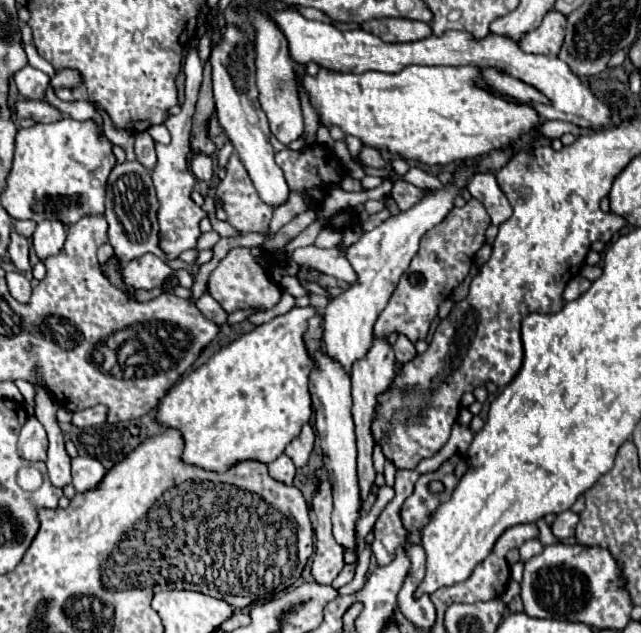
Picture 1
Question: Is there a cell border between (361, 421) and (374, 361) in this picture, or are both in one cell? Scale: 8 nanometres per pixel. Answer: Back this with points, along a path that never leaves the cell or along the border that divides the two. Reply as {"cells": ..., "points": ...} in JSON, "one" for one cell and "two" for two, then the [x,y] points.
{"cells":"one","points":[[365,406],[378,375]]}

